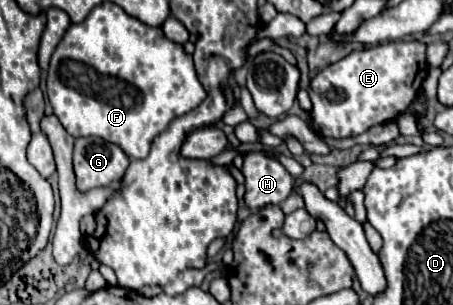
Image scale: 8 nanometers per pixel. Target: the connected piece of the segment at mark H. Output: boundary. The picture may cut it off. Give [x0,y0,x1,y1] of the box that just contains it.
[243,153,295,209]

